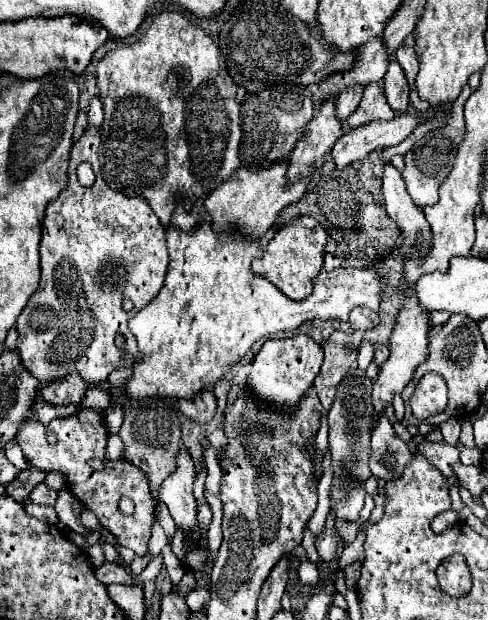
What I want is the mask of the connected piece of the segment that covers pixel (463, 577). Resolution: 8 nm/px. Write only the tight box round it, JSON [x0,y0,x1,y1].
[437,555,472,597]

